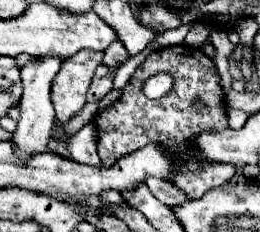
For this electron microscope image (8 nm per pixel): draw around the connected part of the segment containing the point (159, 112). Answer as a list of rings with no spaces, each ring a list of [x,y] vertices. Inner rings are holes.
[[[173,45],[173,47],[157,49],[149,53],[145,61],[135,69],[131,79],[123,87],[123,95],[109,109],[99,111],[95,115],[97,153],[105,167],[113,167],[115,161],[141,149],[143,145],[157,143],[177,163],[171,183],[177,189],[181,189],[189,199],[199,199],[209,189],[223,185],[227,179],[235,175],[235,165],[207,161],[195,151],[193,145],[195,139],[205,131],[215,133],[229,129],[223,101],[225,101],[225,93],[221,89],[221,79],[215,69],[215,63],[199,47]],[[161,71],[173,77],[173,89],[157,101],[145,99],[143,83]],[[195,101],[203,105],[201,111],[193,109]]]

